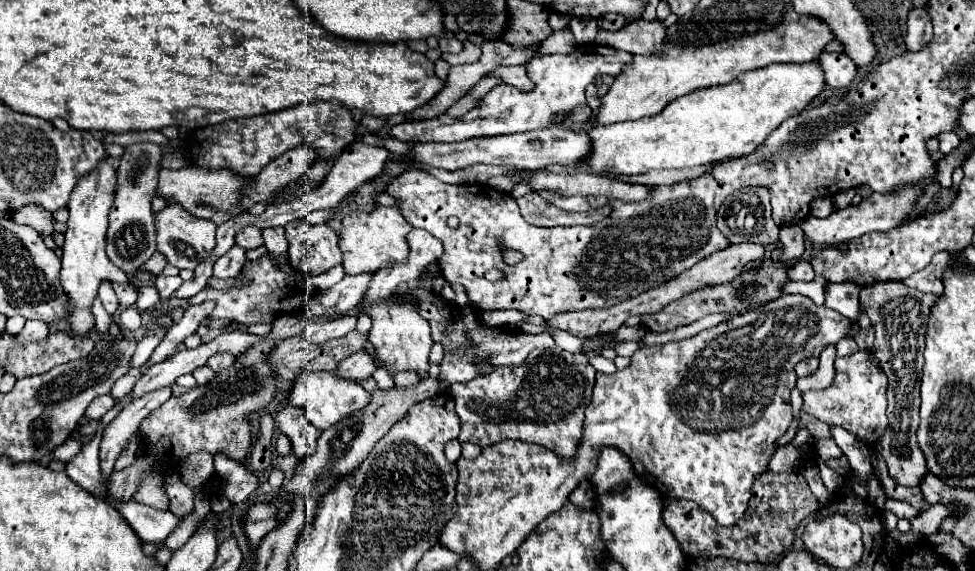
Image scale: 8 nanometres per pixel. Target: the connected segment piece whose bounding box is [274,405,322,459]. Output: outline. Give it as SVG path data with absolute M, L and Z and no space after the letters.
M284 407L278 411L278 415L274 417L278 429L290 439L292 443L292 453L298 459L306 459L316 451L316 441L320 437L320 429L314 427L314 423L310 423L304 415L300 407Z

